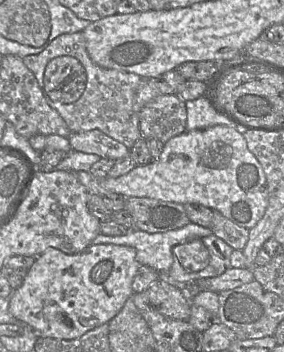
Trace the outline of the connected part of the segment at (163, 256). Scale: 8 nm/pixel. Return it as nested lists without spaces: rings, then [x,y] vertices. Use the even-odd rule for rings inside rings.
[[[190,222],[188,225],[163,233],[148,233],[136,229],[121,236],[99,234],[92,245],[116,244],[133,247],[136,260],[140,265],[147,265],[160,274],[167,274],[174,257],[172,249],[175,245],[194,239],[201,239],[213,234],[210,228]]]

